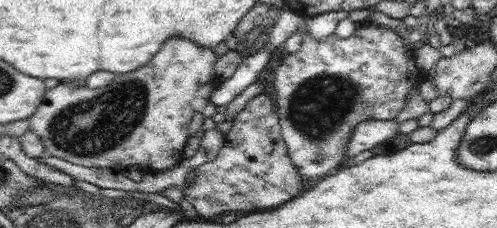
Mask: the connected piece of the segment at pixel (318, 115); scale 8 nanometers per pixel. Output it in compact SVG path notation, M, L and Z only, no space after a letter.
M378 25L378 27L358 27L357 30L347 38L340 37L334 33L329 35L324 41L314 39L312 35L309 34L309 31L303 27L301 27L301 34L301 49L294 54L284 54L284 58L282 58L282 62L278 65L278 70L276 70L274 79L276 79L276 109L279 115L282 139L284 139L292 164L298 168L300 180L302 180L302 183L305 185L306 189L308 189L316 185L322 177L329 176L331 173L338 171L348 163L346 159L346 150L348 150L348 144L350 144L350 136L352 136L352 132L356 130L356 126L361 121L367 119L394 120L407 102L410 91L424 82L426 76L424 76L422 70L417 67L413 53L403 46L401 37L394 30L386 29L385 27L381 27L381 25Z

